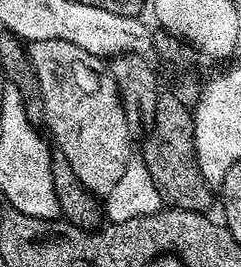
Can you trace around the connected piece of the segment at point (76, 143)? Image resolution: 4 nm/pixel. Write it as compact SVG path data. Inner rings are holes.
M63 39L30 41L27 50L43 101L43 125L49 128L52 144L66 155L85 189L105 197L131 158L127 110L121 106L112 72L102 58L93 57L71 43L63 43Z

